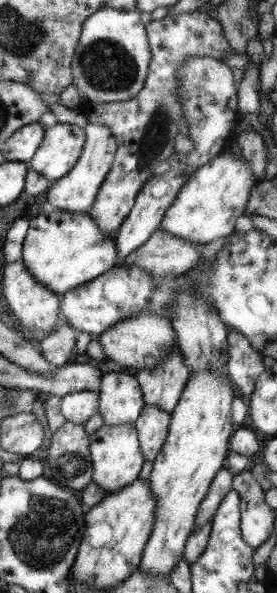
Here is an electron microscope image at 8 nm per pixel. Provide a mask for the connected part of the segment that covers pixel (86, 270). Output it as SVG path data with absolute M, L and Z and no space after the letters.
M43 205L40 212L29 219L20 259L38 283L62 296L113 268L116 247L114 239L102 233L87 213L69 213Z

